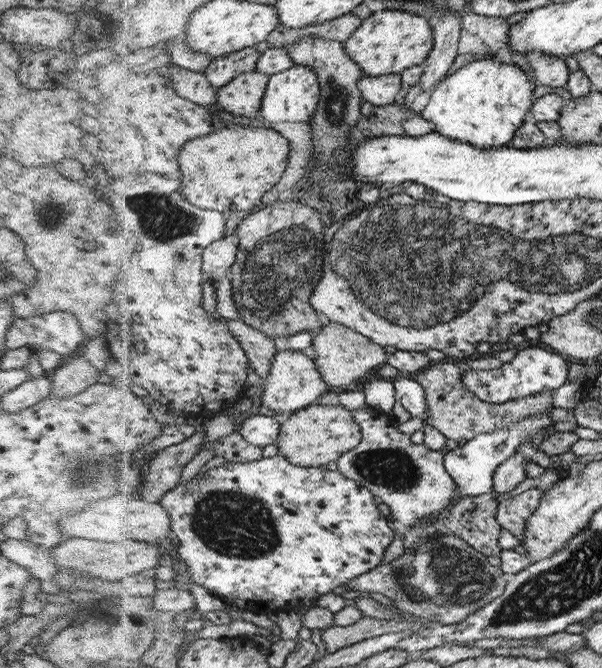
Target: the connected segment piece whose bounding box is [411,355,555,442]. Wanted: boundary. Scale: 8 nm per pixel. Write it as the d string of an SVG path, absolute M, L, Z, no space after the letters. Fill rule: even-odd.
M485 356L479 359L464 358L462 360L435 362L411 377L423 386L428 416L426 424L440 430L447 439L465 442L487 432L507 428L513 422L520 422L545 408L552 408L555 390L543 390L532 397L524 397L502 404L484 402L473 392L465 388L462 382L463 372L467 370L496 369L503 362L496 356Z

